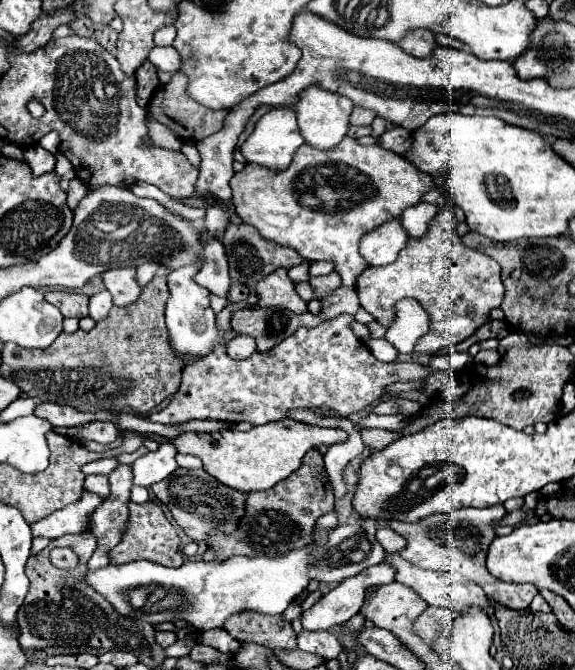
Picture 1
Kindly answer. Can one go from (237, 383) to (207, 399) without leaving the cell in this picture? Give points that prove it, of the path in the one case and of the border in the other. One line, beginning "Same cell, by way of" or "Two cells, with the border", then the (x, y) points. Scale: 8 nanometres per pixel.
Same cell, by way of (222, 389)

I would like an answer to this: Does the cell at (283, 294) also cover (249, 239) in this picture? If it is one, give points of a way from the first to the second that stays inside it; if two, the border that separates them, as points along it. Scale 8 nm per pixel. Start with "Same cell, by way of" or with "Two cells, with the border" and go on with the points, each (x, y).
Two cells, with the border (255, 290), (257, 282), (260, 282), (262, 279), (265, 279), (268, 275), (271, 275), (274, 271), (277, 271), (280, 267), (289, 268)

